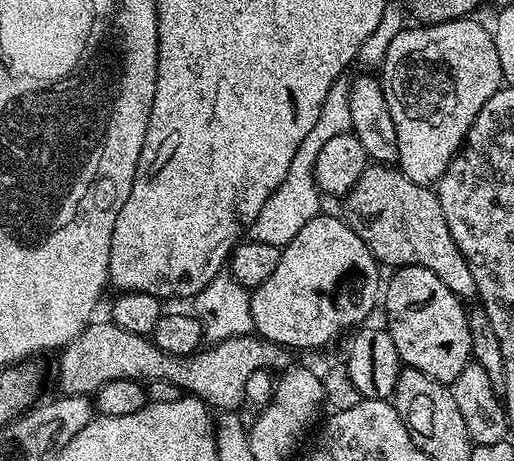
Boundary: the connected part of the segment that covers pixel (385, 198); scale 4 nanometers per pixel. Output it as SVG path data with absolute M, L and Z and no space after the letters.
M368 164L361 172L361 180L345 195L345 202L346 222L365 240L376 262L390 268L420 266L433 272L460 300L476 297L473 272L469 272L465 256L461 256L453 236L449 236L445 212L441 212L438 193L431 186L409 180L394 165Z

